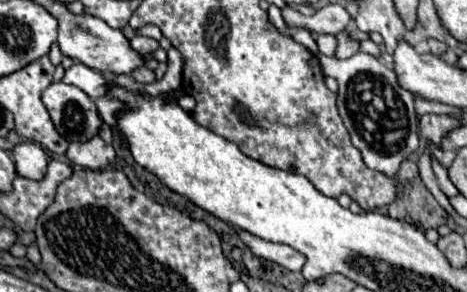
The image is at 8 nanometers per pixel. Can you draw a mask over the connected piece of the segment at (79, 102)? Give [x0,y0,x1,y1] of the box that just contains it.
[42,82,102,140]

